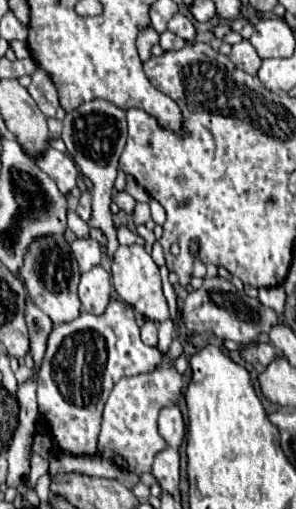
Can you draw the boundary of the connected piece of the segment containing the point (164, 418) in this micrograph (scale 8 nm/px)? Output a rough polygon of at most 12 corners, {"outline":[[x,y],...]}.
{"outline":[[177,405],[159,415],[159,433],[169,447],[179,449],[185,423]]}

